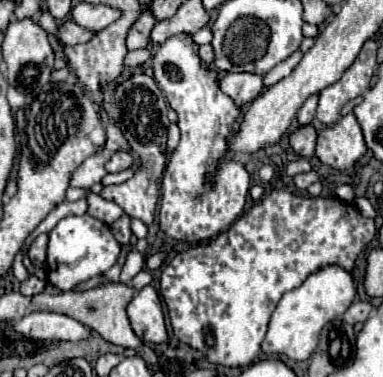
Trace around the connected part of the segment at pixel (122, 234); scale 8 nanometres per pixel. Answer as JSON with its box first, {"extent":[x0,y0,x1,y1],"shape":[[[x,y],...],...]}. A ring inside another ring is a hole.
{"extent":[110,215,132,245],"shape":[[[128,215],[120,217],[118,221],[114,221],[114,223],[110,225],[110,229],[112,229],[112,233],[114,233],[114,237],[118,239],[120,245],[126,245],[126,243],[130,241],[132,231],[130,231],[130,217],[128,217]]]}

